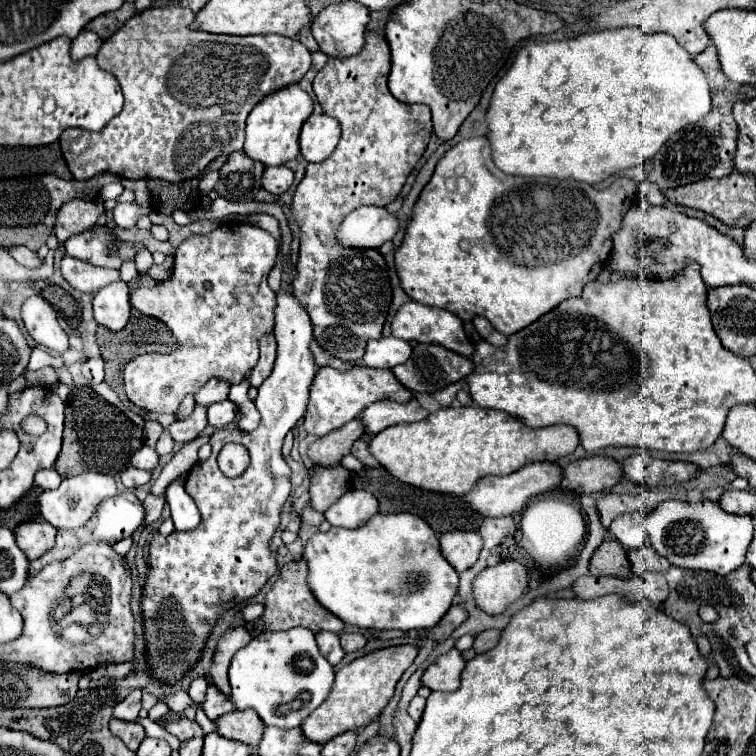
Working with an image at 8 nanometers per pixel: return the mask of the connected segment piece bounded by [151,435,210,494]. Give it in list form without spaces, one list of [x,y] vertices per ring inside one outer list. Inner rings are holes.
[[[200,435],[199,438],[195,438],[193,442],[185,444],[185,446],[173,456],[173,460],[161,470],[161,474],[159,474],[157,482],[153,484],[151,492],[153,492],[153,494],[165,492],[165,488],[167,488],[167,484],[169,484],[171,480],[175,480],[175,478],[181,476],[183,472],[187,472],[187,470],[197,462],[197,450],[199,450],[199,446],[208,443],[209,438],[209,436]]]

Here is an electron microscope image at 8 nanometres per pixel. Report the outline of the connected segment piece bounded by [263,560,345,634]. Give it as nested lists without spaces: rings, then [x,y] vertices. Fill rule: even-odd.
[[[305,560],[301,562],[293,562],[291,566],[283,566],[281,572],[279,572],[279,578],[275,580],[273,588],[267,592],[265,596],[265,612],[263,612],[263,630],[287,630],[287,628],[293,628],[293,626],[303,626],[303,628],[309,628],[311,632],[323,632],[323,630],[329,630],[329,632],[341,632],[343,630],[343,622],[333,616],[331,612],[327,612],[321,604],[317,604],[317,600],[313,598],[311,590],[307,588],[307,564]]]

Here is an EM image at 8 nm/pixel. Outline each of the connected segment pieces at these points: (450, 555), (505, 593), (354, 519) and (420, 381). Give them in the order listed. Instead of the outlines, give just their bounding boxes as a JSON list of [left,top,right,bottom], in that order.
[[439,530,483,572],[473,560,527,614],[325,490,379,528],[393,344,475,394]]

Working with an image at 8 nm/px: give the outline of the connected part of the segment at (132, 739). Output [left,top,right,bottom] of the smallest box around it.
[109,718,145,752]

